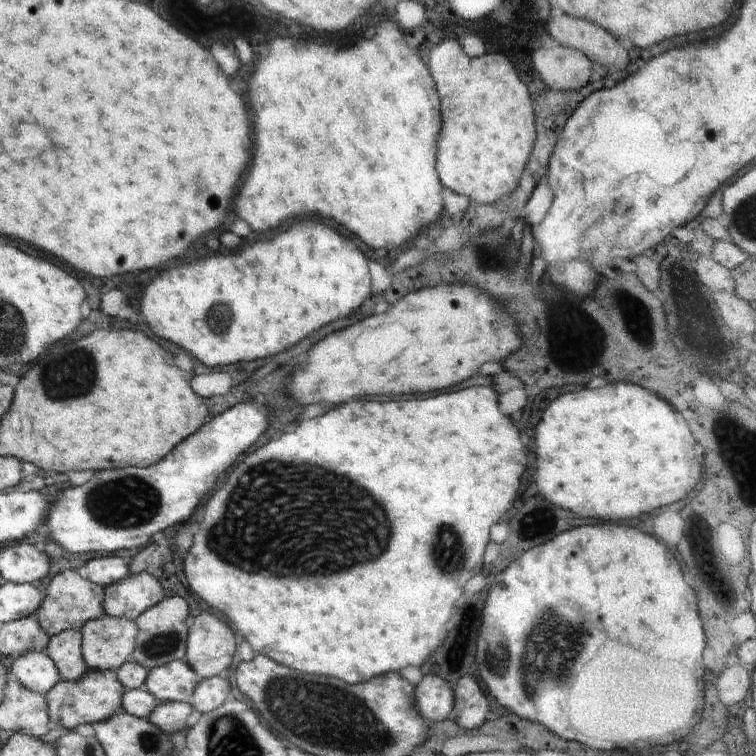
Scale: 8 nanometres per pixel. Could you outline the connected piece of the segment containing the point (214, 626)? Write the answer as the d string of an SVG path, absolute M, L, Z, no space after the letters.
M202 611L188 628L186 660L200 680L225 675L237 644L235 634L212 612Z

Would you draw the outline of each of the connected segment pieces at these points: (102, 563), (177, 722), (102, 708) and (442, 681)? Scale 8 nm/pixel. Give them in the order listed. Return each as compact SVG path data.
M114 556L92 558L83 567L84 578L106 588L130 576L129 566L126 563L123 558Z
M190 701L160 702L147 720L170 735L186 728L186 720L193 711Z
M87 671L78 681L58 682L46 695L48 717L54 727L76 730L80 724L94 726L113 718L122 710L122 700L128 691L117 678L114 671Z
M428 674L415 686L416 710L427 725L451 719L454 711L455 692L450 682L442 676Z

